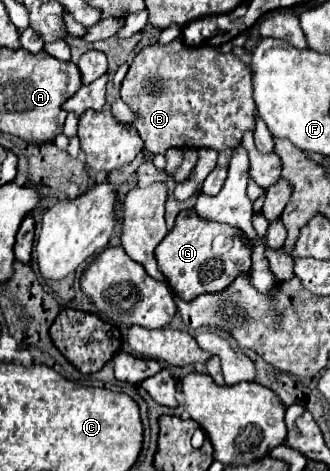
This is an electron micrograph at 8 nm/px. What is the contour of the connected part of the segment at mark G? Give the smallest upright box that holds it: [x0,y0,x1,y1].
[156,210,252,300]

